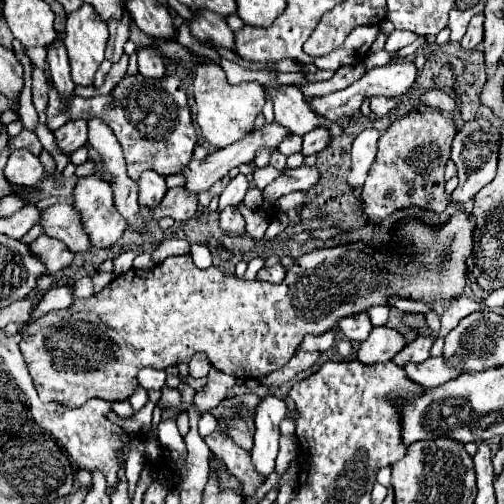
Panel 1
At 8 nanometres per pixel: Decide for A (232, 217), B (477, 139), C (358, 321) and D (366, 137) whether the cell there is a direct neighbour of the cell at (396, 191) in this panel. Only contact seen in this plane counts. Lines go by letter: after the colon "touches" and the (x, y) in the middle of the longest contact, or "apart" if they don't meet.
A: apart
B: touches (451, 144)
C: apart
D: touches (373, 162)

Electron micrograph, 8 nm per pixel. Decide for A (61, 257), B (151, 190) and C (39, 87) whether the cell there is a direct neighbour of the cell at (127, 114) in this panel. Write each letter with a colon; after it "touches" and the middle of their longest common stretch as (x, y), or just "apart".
A: apart
B: touches (153, 171)
C: touches (47, 96)

